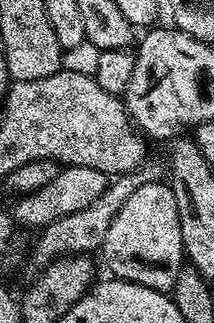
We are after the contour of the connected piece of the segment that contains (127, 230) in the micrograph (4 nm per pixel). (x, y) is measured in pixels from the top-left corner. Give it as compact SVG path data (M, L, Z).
M171 183L138 186L138 190L126 198L126 206L118 210L118 218L114 218L106 234L102 255L115 279L171 293L180 269L186 264L182 226L178 226L178 202Z

